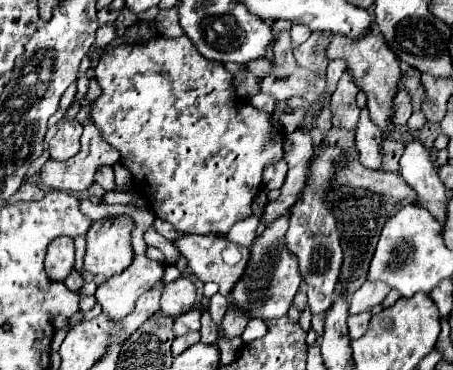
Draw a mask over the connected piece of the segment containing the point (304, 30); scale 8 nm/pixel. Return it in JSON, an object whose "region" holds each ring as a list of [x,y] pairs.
{"region":[[[295,24],[295,26],[291,28],[291,42],[293,42],[293,46],[295,46],[295,48],[297,48],[299,44],[303,44],[309,36],[311,36],[311,30],[309,30],[307,26]]]}

